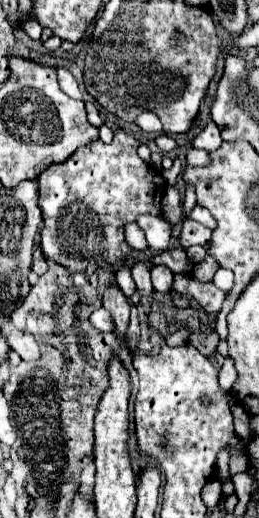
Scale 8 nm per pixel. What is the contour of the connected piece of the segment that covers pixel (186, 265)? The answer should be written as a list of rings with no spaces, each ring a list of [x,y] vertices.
[[[182,248],[168,249],[150,258],[155,265],[166,265],[174,274],[186,274],[193,269],[193,263],[188,259]]]

